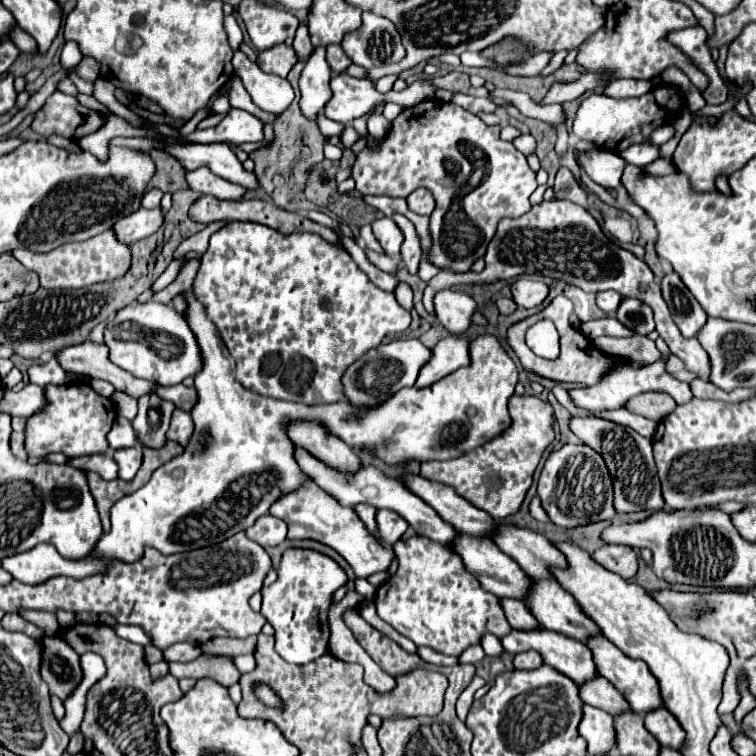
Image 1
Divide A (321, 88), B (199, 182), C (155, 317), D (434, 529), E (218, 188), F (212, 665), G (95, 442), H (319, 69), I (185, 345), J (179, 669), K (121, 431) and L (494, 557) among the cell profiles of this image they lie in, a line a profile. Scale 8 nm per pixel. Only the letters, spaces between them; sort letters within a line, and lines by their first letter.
A H
B E
C I
D
F J
G
K
L

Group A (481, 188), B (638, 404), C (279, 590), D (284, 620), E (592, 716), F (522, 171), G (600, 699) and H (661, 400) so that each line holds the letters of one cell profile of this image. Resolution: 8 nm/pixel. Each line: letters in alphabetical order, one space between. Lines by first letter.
A F
B H
C D
E
G

